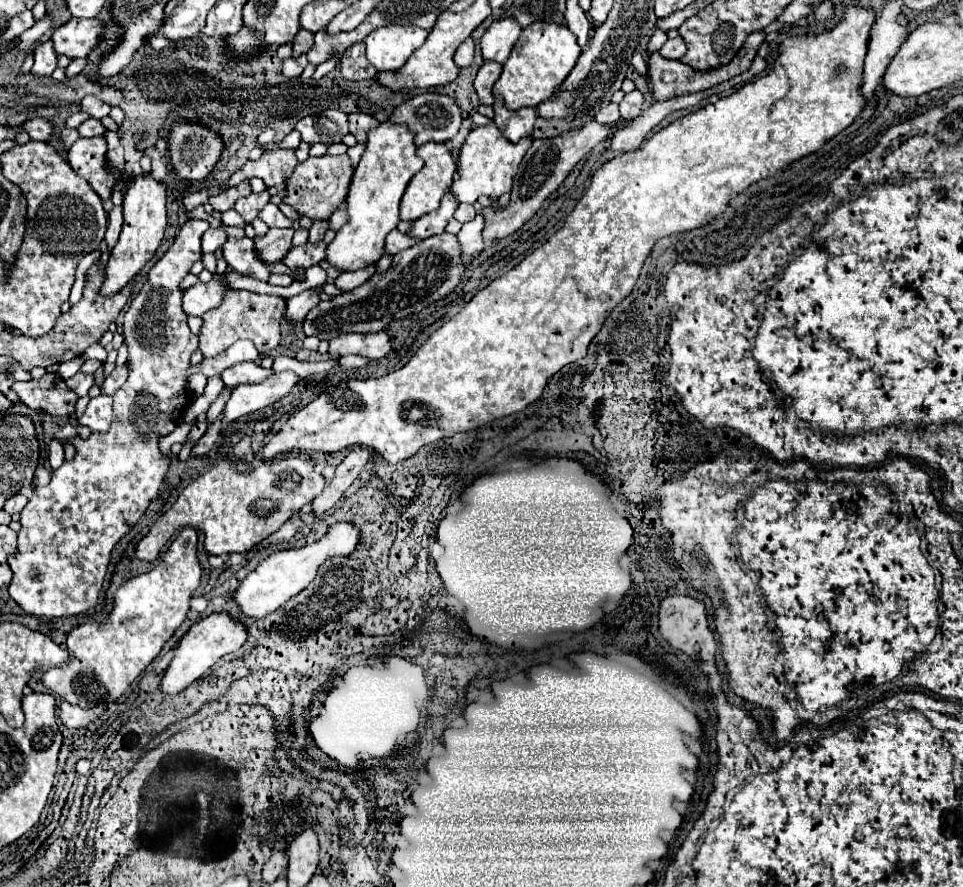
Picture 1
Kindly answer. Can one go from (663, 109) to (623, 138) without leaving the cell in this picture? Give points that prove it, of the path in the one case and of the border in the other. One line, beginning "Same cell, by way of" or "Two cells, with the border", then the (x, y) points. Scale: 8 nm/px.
Same cell, by way of (642, 125)

